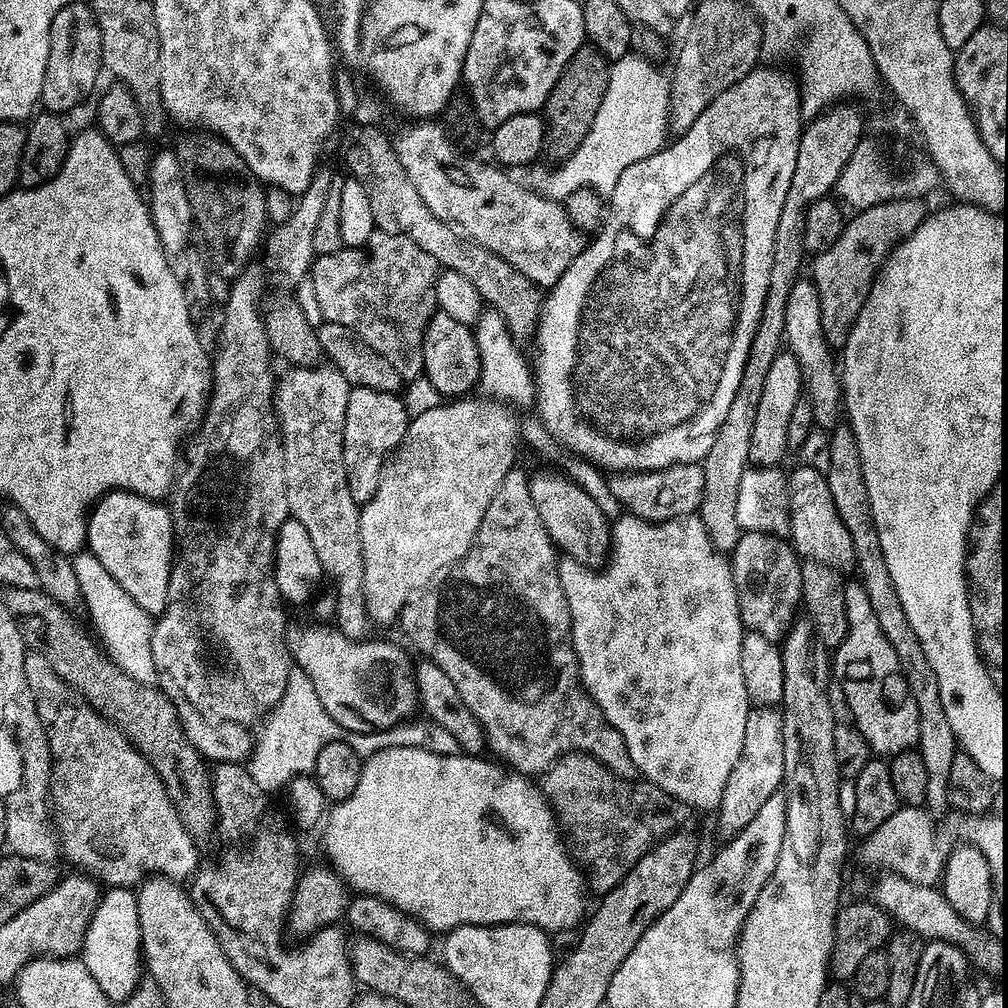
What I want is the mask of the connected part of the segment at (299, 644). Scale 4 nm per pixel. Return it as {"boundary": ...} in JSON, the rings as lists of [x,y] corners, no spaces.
{"boundary":[[[316,622],[320,624],[304,624],[301,628],[296,626],[288,629],[288,649],[292,652],[292,659],[295,667],[301,668],[310,676],[310,681],[314,682],[314,688],[318,692],[318,697],[321,698],[323,706],[326,708],[326,713],[334,718],[334,722],[345,733],[351,734],[353,732],[384,732],[388,728],[393,728],[395,724],[400,724],[403,720],[409,719],[413,715],[412,711],[417,711],[418,697],[416,694],[416,673],[414,671],[414,660],[408,657],[409,649],[407,647],[399,648],[396,644],[391,644],[388,640],[375,640],[369,638],[367,640],[351,640],[345,632],[340,631],[336,626],[328,622]]]}

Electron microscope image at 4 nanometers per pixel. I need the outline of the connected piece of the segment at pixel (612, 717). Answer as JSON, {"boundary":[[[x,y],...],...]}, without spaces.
{"boundary":[[[631,514],[621,517],[617,524],[615,521],[611,525],[610,551],[603,566],[580,564],[571,558],[560,560],[560,581],[572,615],[572,645],[578,658],[580,681],[610,726],[622,734],[622,742],[626,742],[626,750],[630,750],[630,758],[634,758],[637,773],[647,783],[658,786],[665,794],[673,796],[689,809],[715,813],[722,802],[730,770],[734,770],[734,762],[738,762],[742,752],[750,707],[746,682],[742,679],[742,638],[746,629],[738,610],[738,590],[734,586],[732,566],[729,557],[719,552],[710,542],[710,534],[706,534],[706,526],[702,526],[699,515],[679,516],[657,524]]]}

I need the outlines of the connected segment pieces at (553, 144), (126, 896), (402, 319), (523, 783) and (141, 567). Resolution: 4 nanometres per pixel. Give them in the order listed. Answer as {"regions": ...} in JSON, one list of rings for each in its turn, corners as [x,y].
{"regions":[[[[591,46],[580,48],[574,58],[566,62],[554,90],[550,90],[548,103],[542,109],[546,125],[546,152],[553,156],[553,161],[567,160],[582,138],[586,138],[590,126],[594,126],[594,114],[598,114],[602,94],[606,94],[609,67],[610,61]]],[[[109,887],[101,895],[100,905],[86,930],[82,959],[86,970],[94,974],[94,982],[102,986],[102,994],[106,994],[106,998],[117,1002],[130,998],[142,976],[138,902],[132,888]]],[[[374,231],[363,248],[338,249],[334,254],[316,256],[312,261],[310,282],[314,286],[314,298],[318,298],[318,310],[322,310],[324,320],[329,324],[341,324],[349,333],[355,334],[361,344],[370,346],[394,370],[398,370],[401,381],[420,380],[424,370],[422,358],[422,338],[436,307],[436,278],[438,265],[422,246],[399,231],[386,234]]],[[[410,746],[383,748],[380,752],[373,752],[363,761],[364,769],[358,778],[358,787],[354,789],[354,794],[350,794],[350,798],[333,803],[327,813],[328,845],[325,846],[324,852],[332,859],[329,860],[331,867],[335,868],[349,889],[365,896],[377,896],[398,906],[398,910],[419,920],[433,933],[447,934],[452,929],[467,924],[532,924],[549,934],[564,932],[572,927],[575,929],[586,916],[586,876],[576,861],[570,858],[569,849],[562,843],[562,833],[554,819],[552,807],[546,803],[543,792],[529,777],[520,772],[513,772],[511,768],[495,759],[484,759],[483,755],[443,756],[425,748]]],[[[108,492],[93,504],[88,514],[87,551],[102,562],[118,586],[153,618],[161,616],[168,605],[168,573],[172,571],[175,542],[171,511],[159,500],[148,500],[133,492]]]]}

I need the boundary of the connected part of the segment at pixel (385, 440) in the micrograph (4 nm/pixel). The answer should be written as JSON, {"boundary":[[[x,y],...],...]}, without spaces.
{"boundary":[[[353,387],[348,393],[344,461],[346,482],[350,482],[350,494],[354,494],[354,502],[358,505],[362,506],[378,490],[380,478],[392,453],[399,448],[408,432],[410,412],[404,409],[400,398],[394,392],[379,392],[369,388]]]}

